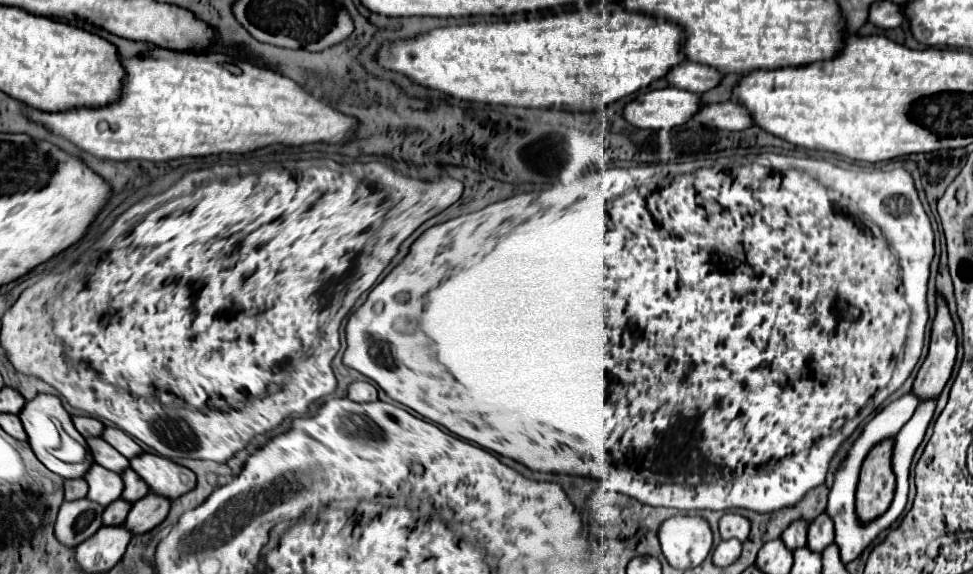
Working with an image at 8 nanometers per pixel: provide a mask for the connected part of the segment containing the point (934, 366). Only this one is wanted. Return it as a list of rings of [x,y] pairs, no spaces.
[[[937,295],[937,315],[931,327],[929,353],[913,385],[913,391],[921,401],[939,397],[939,393],[943,391],[945,383],[951,377],[951,369],[955,365],[955,353],[957,353],[955,325],[947,301],[941,295]]]

